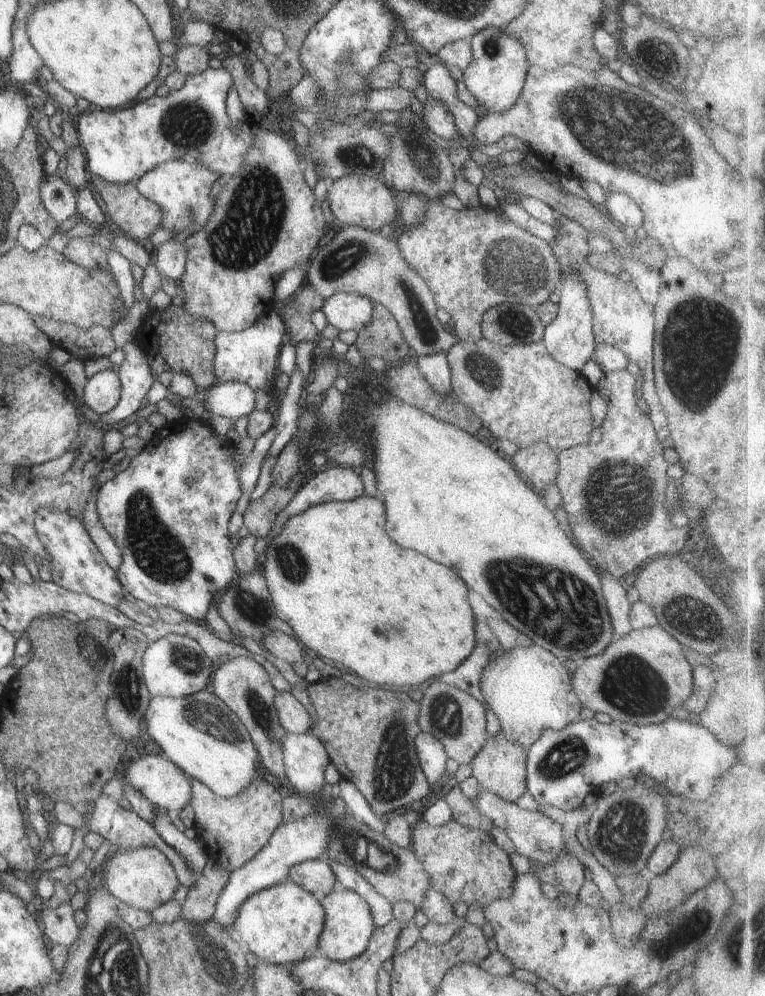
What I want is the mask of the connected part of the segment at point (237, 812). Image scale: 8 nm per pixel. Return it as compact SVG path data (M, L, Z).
M264 776L258 777L239 795L230 798L219 797L203 782L190 779L190 806L195 812L194 827L198 829L198 838L205 843L214 842L218 847L218 862L232 872L239 866L252 860L268 844L272 833L283 823L281 811L283 796Z

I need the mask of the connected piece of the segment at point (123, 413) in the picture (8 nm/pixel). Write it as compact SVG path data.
M134 340L125 344L123 349L125 359L118 372L121 380L121 399L110 412L95 417L103 423L116 427L135 418L142 406L144 396L154 384L147 353Z

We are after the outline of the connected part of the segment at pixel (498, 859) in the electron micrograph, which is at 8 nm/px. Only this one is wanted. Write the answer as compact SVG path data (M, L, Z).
M422 819L412 831L412 842L410 848L428 872L432 888L444 895L450 903L464 902L468 906L479 904L486 907L495 900L509 899L513 895L517 872L512 868L509 854L496 844L490 832L462 826L454 820L444 823L444 826L433 827Z

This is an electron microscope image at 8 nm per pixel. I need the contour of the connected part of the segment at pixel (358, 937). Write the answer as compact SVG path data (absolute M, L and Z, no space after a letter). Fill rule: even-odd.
M341 887L320 896L319 903L325 912L325 925L318 944L322 956L340 962L359 957L367 949L376 927L368 903L356 891Z

